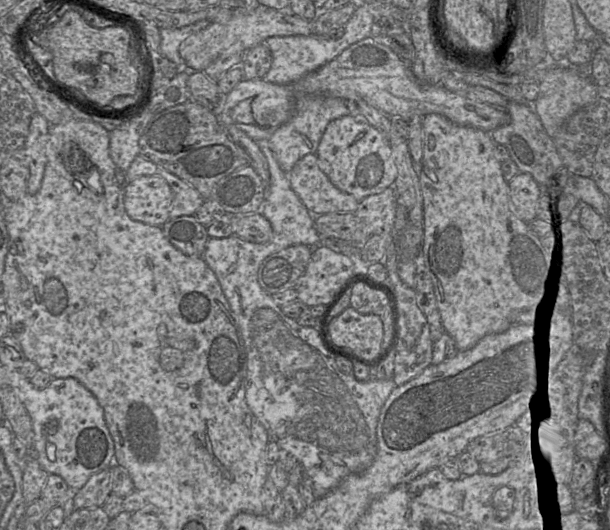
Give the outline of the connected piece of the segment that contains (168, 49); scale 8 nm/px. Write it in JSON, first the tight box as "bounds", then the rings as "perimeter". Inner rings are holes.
{"bounds":[160,20,209,71],"perimeter":[[[202,20],[182,28],[160,29],[160,52],[179,66],[179,71],[192,69],[186,65],[186,62],[179,54],[179,47],[185,39],[207,28],[209,25],[209,21]]]}

